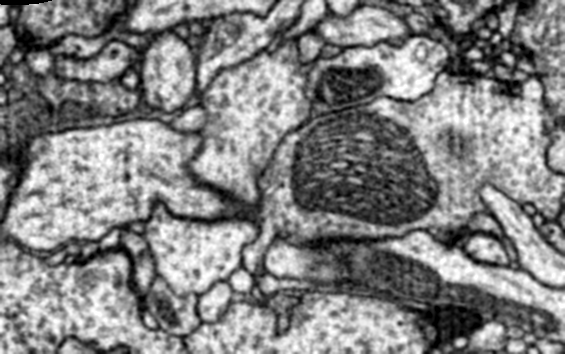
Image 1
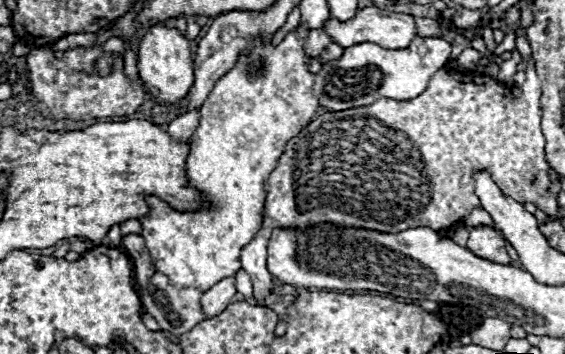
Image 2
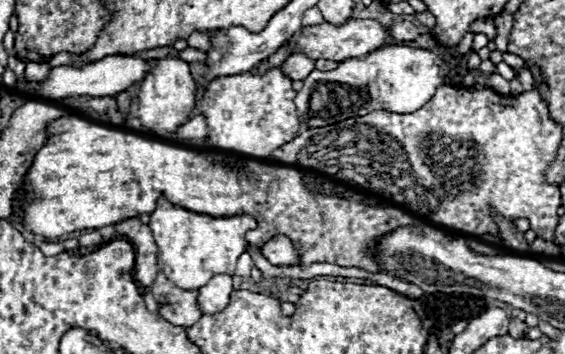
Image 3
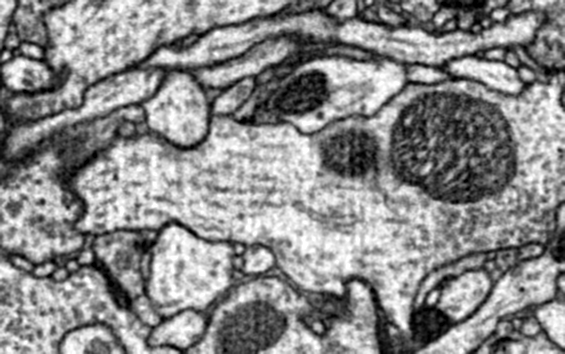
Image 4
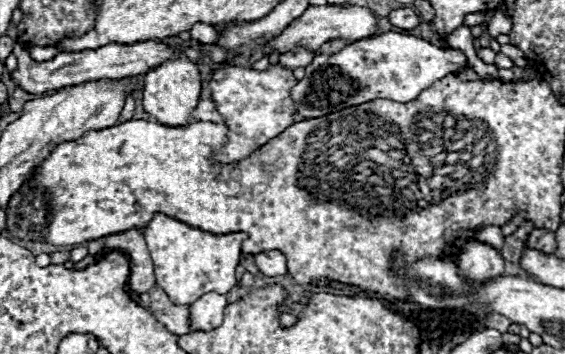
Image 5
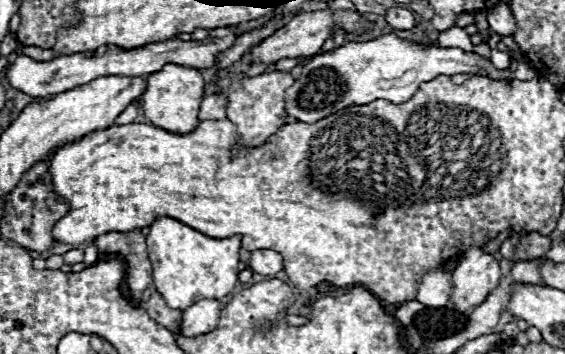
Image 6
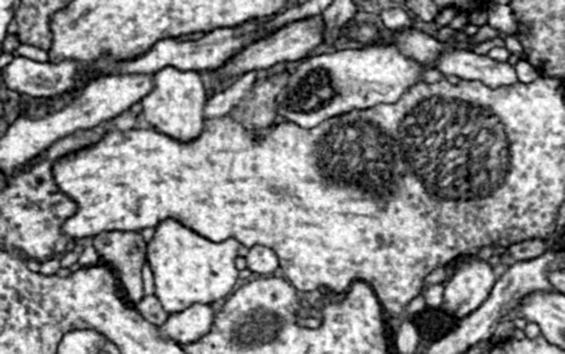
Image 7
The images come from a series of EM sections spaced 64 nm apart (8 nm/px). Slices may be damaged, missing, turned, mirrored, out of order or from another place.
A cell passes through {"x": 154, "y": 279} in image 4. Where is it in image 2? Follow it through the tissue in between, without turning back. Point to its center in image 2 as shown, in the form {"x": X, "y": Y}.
{"x": 268, "y": 98}

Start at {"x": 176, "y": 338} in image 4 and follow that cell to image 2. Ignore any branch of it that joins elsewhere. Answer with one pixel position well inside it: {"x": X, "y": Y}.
{"x": 214, "y": 302}

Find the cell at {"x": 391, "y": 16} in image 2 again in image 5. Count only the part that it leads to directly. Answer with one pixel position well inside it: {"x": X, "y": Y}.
{"x": 318, "y": 25}

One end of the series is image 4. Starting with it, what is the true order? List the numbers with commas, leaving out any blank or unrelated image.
4, 7, 6, 5, 3, 1, 2

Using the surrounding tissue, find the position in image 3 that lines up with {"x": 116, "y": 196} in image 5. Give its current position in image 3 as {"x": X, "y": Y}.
{"x": 120, "y": 183}

